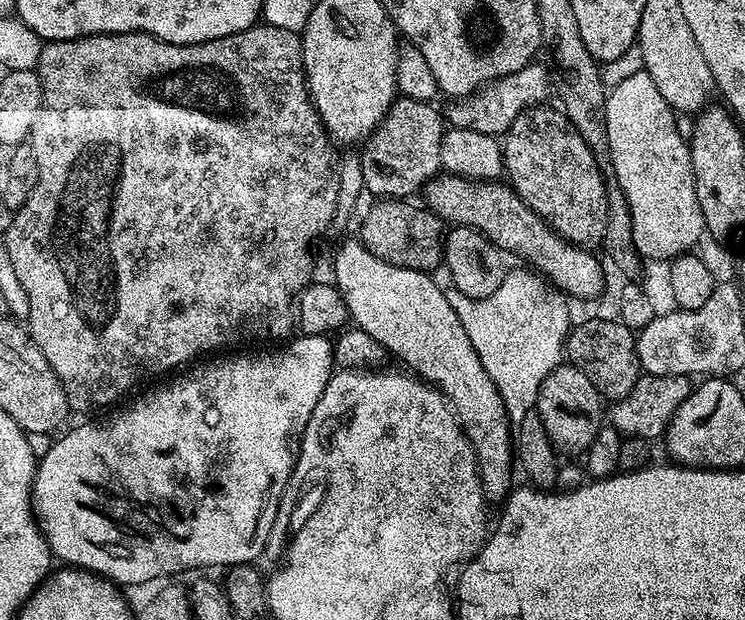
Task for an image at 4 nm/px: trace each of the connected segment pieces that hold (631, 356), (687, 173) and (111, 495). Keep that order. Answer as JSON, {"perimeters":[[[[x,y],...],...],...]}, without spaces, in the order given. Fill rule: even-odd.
{"perimeters":[[[[619,319],[584,320],[569,331],[566,356],[574,367],[590,378],[605,401],[615,402],[628,396],[642,375],[636,338],[637,333]]],[[[640,71],[624,82],[618,82],[610,88],[604,102],[606,118],[606,138],[608,139],[607,159],[612,160],[612,172],[615,183],[623,190],[628,199],[630,210],[633,208],[696,208],[696,175],[692,169],[692,149],[689,141],[680,133],[676,125],[677,113],[662,98],[658,86],[654,86],[654,78]]],[[[300,334],[297,337],[297,340],[289,339],[281,352],[268,352],[265,356],[228,356],[225,360],[216,360],[201,368],[193,367],[192,376],[180,376],[169,384],[150,389],[137,400],[130,401],[128,408],[114,413],[110,418],[100,418],[100,428],[88,428],[88,432],[92,432],[92,436],[88,436],[88,444],[96,444],[96,460],[104,460],[104,484],[100,484],[100,488],[104,488],[104,504],[108,504],[108,512],[104,512],[104,516],[112,520],[112,525],[120,526],[120,532],[124,532],[124,528],[144,528],[144,532],[132,532],[132,536],[151,533],[152,536],[144,536],[144,544],[172,548],[172,556],[160,556],[160,572],[164,578],[171,577],[172,572],[185,574],[192,569],[210,570],[208,568],[216,568],[219,564],[252,564],[261,559],[270,526],[274,526],[274,518],[278,514],[280,499],[288,488],[292,469],[296,467],[300,440],[310,422],[310,414],[314,414],[314,406],[318,406],[318,398],[322,398],[322,390],[326,390],[334,371],[332,340],[327,335]]]]}

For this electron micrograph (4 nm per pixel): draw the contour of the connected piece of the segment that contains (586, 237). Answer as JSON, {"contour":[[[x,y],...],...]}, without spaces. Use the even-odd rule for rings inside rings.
{"contour":[[[535,105],[527,108],[515,122],[508,127],[508,131],[504,133],[502,137],[502,147],[504,149],[504,170],[506,173],[507,183],[513,190],[520,195],[522,202],[526,202],[526,206],[530,206],[530,210],[534,210],[534,214],[538,214],[542,217],[547,224],[554,229],[556,233],[562,238],[566,238],[569,244],[577,244],[580,248],[587,248],[589,250],[603,245],[604,235],[606,234],[606,224],[608,222],[608,185],[609,181],[604,180],[604,172],[600,169],[601,161],[590,150],[590,146],[582,138],[580,133],[571,122],[568,117],[565,116],[563,111],[559,107],[548,108],[549,105]]]}

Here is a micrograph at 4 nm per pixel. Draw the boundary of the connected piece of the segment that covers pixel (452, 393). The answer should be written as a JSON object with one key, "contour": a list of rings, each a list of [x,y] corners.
{"contour":[[[353,238],[344,240],[336,257],[332,260],[332,276],[335,288],[340,292],[348,315],[355,327],[366,330],[370,338],[378,338],[378,342],[384,348],[385,353],[397,356],[401,365],[410,369],[421,380],[427,380],[429,384],[438,386],[448,399],[453,412],[464,425],[464,433],[468,435],[468,441],[476,455],[476,465],[480,471],[480,481],[484,487],[484,498],[489,502],[503,501],[504,497],[512,491],[512,464],[514,468],[514,436],[508,427],[510,421],[506,414],[506,406],[502,402],[502,394],[498,394],[498,386],[486,374],[486,366],[478,359],[474,346],[470,343],[466,330],[462,330],[462,322],[450,306],[447,291],[439,288],[427,272],[419,272],[413,268],[394,266],[390,262],[378,259],[365,246],[363,240]]]}

